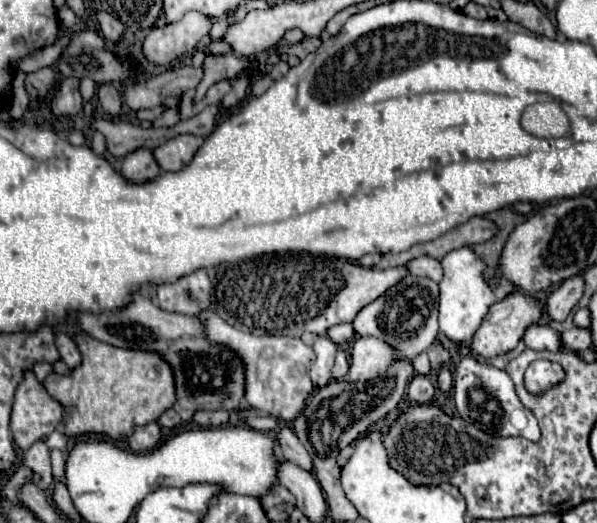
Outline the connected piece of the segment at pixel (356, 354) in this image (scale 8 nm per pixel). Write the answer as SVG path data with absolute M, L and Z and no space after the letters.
M357 338L351 350L349 380L373 380L387 370L389 362L393 362L393 352L385 342L381 342L379 338Z

